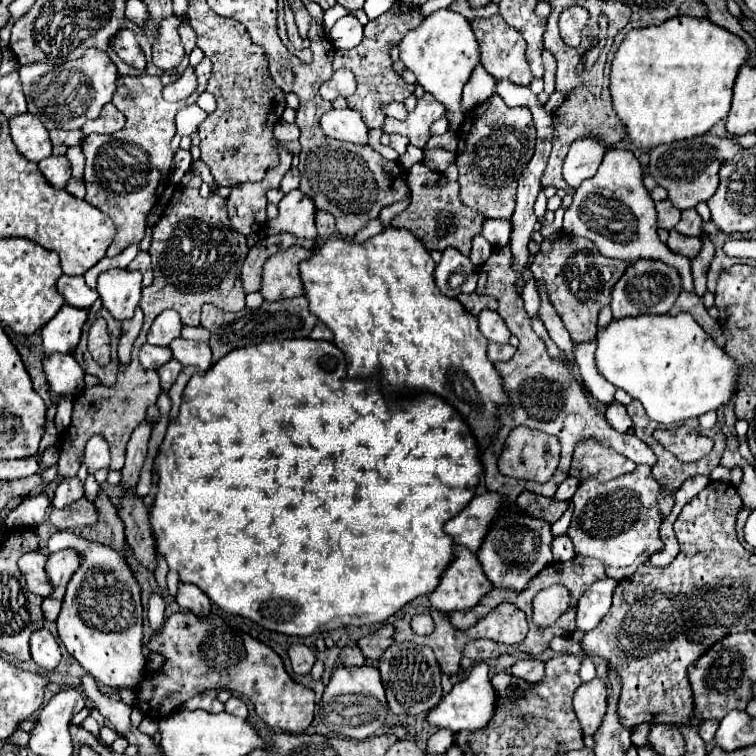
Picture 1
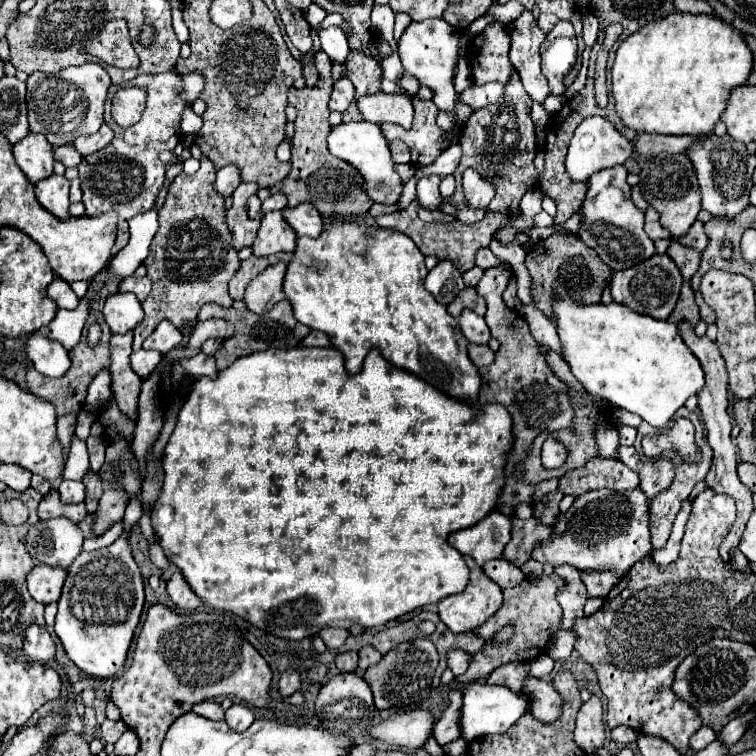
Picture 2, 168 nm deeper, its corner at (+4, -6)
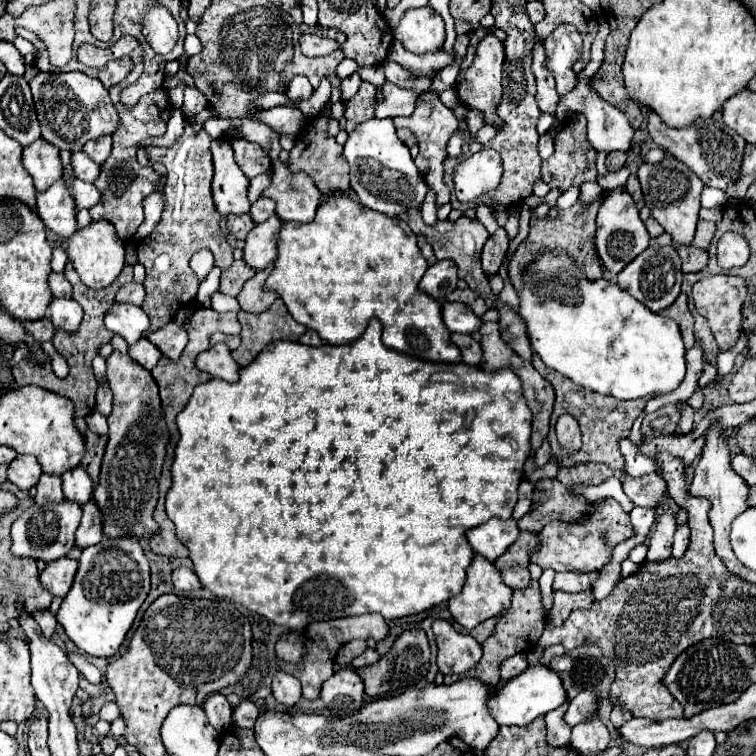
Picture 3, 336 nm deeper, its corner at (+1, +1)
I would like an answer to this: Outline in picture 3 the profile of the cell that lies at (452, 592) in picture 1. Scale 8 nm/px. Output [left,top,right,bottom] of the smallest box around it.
[449,555,513,629]

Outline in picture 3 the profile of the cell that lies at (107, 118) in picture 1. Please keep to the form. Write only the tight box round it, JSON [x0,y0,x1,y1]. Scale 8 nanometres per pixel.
[83,137,111,165]

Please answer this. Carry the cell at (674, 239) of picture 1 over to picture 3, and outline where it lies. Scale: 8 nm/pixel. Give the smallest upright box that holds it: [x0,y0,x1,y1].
[677,245,707,273]

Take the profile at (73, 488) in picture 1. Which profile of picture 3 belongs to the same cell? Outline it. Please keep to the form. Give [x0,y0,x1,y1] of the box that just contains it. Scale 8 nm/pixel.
[61,467,93,505]

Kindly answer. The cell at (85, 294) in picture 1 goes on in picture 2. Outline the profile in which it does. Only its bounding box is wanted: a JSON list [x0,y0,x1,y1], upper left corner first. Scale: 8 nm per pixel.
[48,278,80,310]

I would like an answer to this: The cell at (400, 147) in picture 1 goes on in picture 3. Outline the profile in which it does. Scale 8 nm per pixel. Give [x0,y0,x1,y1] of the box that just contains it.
[397,129,417,157]

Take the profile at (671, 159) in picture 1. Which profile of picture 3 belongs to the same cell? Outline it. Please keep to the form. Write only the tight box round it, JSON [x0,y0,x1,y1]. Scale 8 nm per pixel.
[637,155,703,247]

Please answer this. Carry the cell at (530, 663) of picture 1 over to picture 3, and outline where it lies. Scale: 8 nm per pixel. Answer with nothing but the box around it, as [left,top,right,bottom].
[545,703,571,747]

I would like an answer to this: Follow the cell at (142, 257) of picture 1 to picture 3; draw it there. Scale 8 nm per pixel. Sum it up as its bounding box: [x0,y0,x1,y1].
[115,283,145,305]

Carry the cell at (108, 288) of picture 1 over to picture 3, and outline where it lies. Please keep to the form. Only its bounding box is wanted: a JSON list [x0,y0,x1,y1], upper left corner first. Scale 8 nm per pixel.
[105,305,149,345]

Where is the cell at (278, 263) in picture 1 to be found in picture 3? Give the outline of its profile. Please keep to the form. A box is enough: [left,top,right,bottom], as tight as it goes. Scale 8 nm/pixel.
[237,267,275,313]

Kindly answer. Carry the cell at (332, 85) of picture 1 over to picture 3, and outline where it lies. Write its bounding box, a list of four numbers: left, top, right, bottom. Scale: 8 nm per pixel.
[341,73,361,101]

